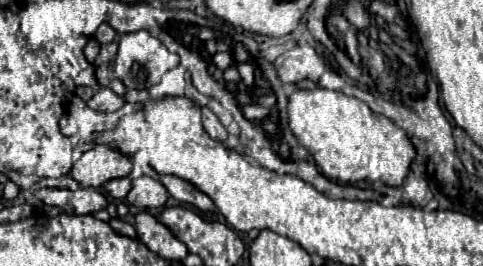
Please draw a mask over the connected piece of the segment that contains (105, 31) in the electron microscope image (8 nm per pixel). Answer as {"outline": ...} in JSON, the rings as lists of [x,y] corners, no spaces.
{"outline":[[[104,22],[104,24],[100,24],[100,28],[96,30],[96,40],[100,42],[100,44],[106,44],[106,42],[112,42],[114,40],[114,36],[116,36],[116,32],[110,28],[110,24],[108,22]]]}

